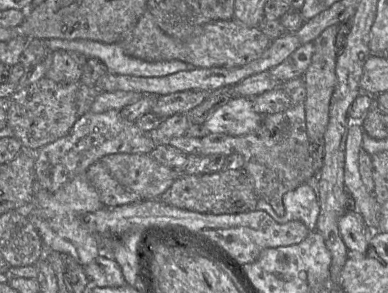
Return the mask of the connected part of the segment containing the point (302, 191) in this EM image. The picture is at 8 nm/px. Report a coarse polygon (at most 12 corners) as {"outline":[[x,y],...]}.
{"outline":[[313,182],[283,195],[279,216],[259,198],[256,209],[277,223],[292,220],[316,230],[320,205]]}

